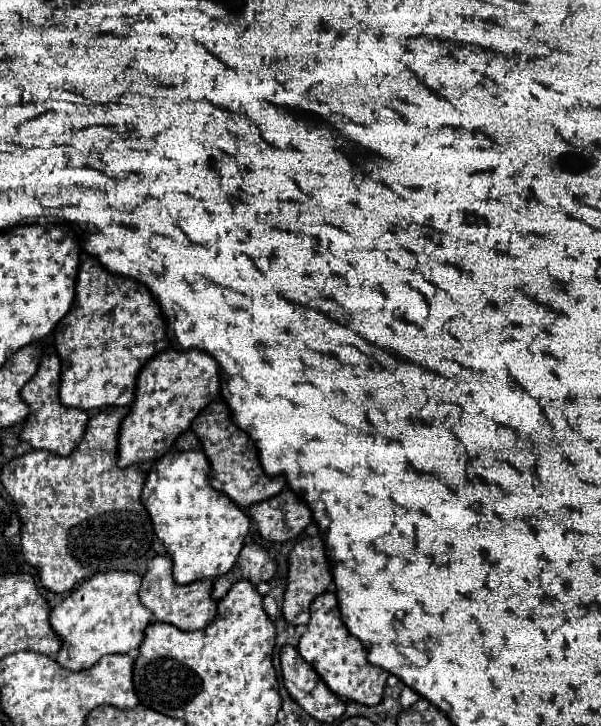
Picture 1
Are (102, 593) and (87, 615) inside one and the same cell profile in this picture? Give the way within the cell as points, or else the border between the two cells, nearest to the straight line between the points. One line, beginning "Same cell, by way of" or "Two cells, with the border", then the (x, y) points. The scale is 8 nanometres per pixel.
Same cell, by way of (89, 615)

